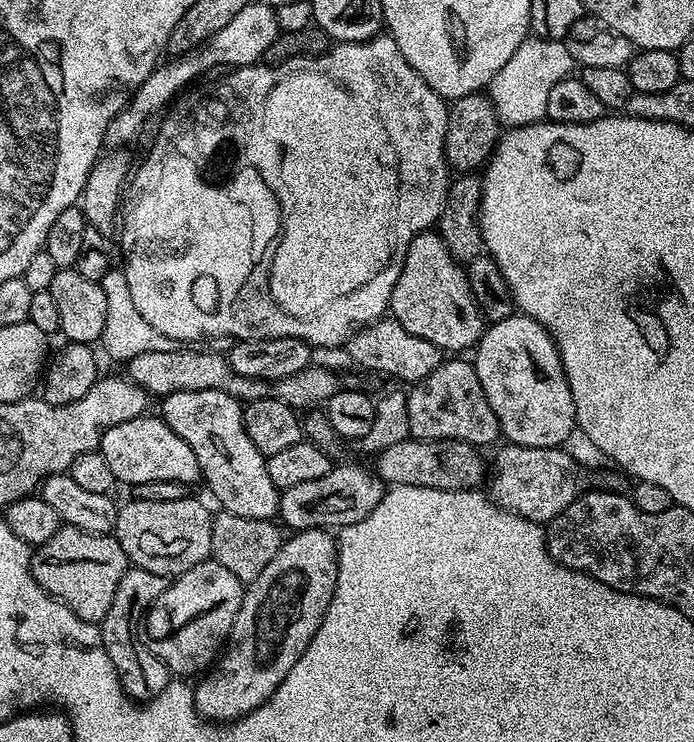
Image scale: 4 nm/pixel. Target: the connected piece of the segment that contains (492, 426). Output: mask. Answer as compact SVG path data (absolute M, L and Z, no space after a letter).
M448 358L426 378L411 385L408 398L408 435L413 440L464 440L485 446L501 439L500 423L486 402L476 365L468 358Z

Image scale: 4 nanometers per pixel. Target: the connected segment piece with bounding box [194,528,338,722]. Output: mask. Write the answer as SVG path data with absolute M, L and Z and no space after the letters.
M311 528L289 536L292 537L289 540L287 537L281 543L278 554L270 562L270 566L266 566L266 570L262 570L262 574L258 574L258 578L254 578L251 584L245 587L244 601L236 615L232 635L228 637L226 647L218 660L220 666L213 667L203 677L205 680L200 685L195 685L196 709L209 722L241 720L243 716L258 710L258 706L266 703L274 694L274 690L278 690L286 674L290 674L290 666L294 666L294 662L302 658L306 646L310 646L330 606L330 598L334 594L338 578L337 537L331 531L322 528Z

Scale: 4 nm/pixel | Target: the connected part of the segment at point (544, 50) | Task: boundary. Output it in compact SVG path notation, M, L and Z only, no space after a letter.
M537 36L523 40L488 87L489 98L501 125L513 128L541 123L547 117L546 100L550 90L558 81L569 77L571 68L574 68L574 61L565 41L544 40Z

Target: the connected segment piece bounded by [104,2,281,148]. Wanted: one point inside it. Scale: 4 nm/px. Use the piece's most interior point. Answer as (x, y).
(248, 36)

